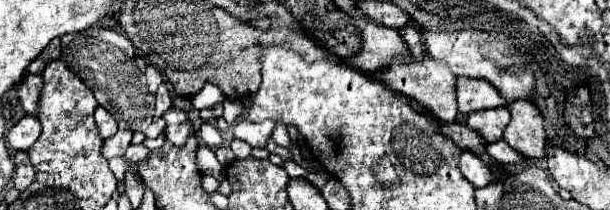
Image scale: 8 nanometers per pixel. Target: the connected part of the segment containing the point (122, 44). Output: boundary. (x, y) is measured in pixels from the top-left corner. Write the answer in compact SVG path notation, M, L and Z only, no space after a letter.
M89 27L79 33L69 33L61 39L61 59L67 63L71 71L79 75L83 83L95 93L95 99L99 105L109 107L111 115L117 119L119 129L131 129L141 131L145 137L159 137L165 129L163 119L153 119L153 103L155 97L147 91L145 75L139 71L135 63L135 47L133 43L111 29L101 27Z

